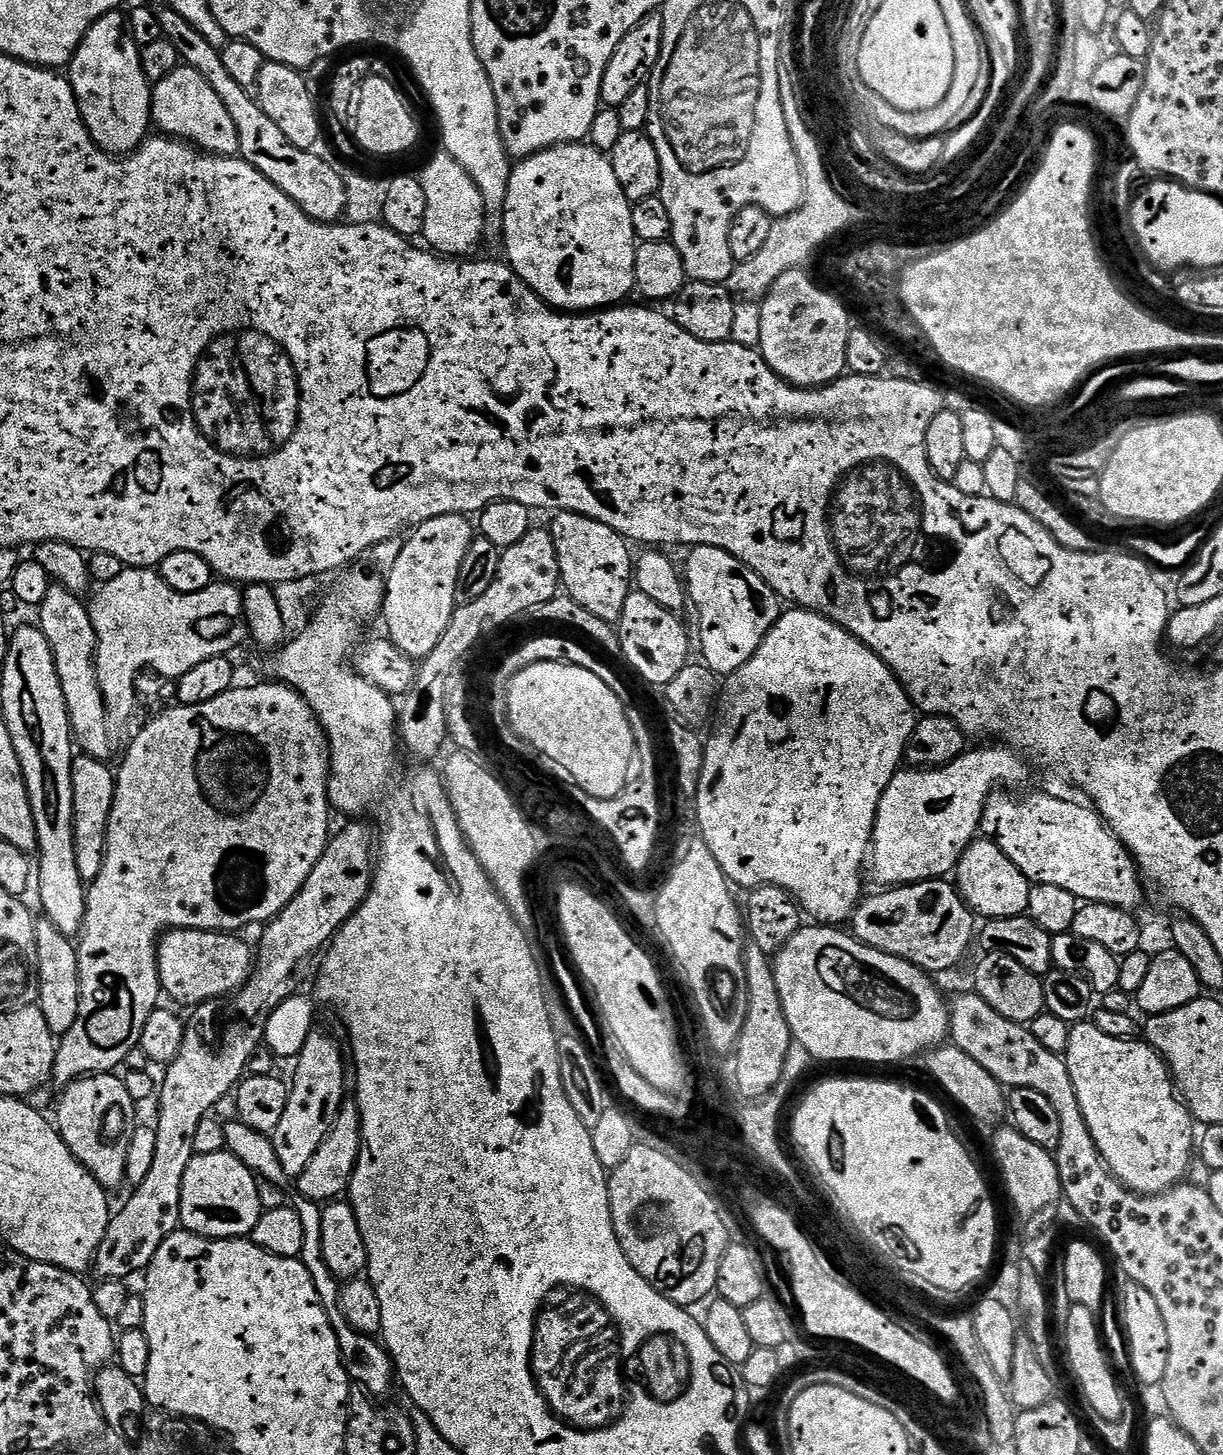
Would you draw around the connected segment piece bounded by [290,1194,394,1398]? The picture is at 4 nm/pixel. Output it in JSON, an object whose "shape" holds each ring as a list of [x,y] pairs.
{"shape":[[[296,1194],[291,1197],[290,1206],[298,1214],[298,1219],[302,1221],[302,1231],[304,1231],[304,1240],[302,1241],[302,1254],[299,1259],[306,1266],[306,1270],[310,1270],[310,1278],[314,1278],[314,1290],[318,1294],[320,1304],[326,1310],[326,1314],[330,1318],[332,1328],[336,1331],[338,1338],[338,1350],[342,1358],[342,1366],[346,1370],[349,1381],[356,1380],[361,1389],[367,1392],[373,1398],[381,1398],[392,1388],[392,1380],[394,1384],[394,1365],[392,1363],[392,1355],[383,1343],[376,1336],[367,1336],[358,1330],[354,1330],[354,1326],[350,1326],[350,1322],[346,1322],[346,1318],[342,1318],[342,1310],[340,1309],[340,1289],[336,1276],[330,1274],[330,1266],[326,1266],[326,1258],[322,1258],[322,1208],[317,1201],[306,1198],[305,1196]]]}

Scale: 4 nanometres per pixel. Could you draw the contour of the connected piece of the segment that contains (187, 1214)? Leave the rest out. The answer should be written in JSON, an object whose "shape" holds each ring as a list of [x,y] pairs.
{"shape":[[[231,1152],[192,1157],[190,1166],[186,1166],[186,1178],[182,1178],[180,1207],[180,1223],[187,1231],[210,1240],[248,1238],[258,1226],[261,1211],[257,1177]]]}

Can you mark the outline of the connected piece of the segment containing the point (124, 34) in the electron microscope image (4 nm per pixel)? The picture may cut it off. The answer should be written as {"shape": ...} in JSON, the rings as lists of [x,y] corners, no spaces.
{"shape":[[[117,10],[98,18],[98,22],[90,26],[86,38],[80,43],[71,64],[66,68],[66,75],[72,82],[84,125],[88,127],[96,145],[109,154],[135,153],[149,135],[148,128],[150,129],[152,124],[153,85],[143,72],[141,49],[132,36],[129,17],[123,11]]]}

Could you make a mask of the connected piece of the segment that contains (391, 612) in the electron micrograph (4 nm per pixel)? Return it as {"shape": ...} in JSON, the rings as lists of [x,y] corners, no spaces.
{"shape":[[[442,514],[442,518],[430,518],[430,522],[411,529],[398,562],[386,573],[382,609],[382,621],[388,627],[386,636],[413,661],[420,662],[431,654],[442,634],[446,634],[446,626],[450,626],[450,618],[458,607],[455,583],[473,539],[474,524],[469,517]]]}

